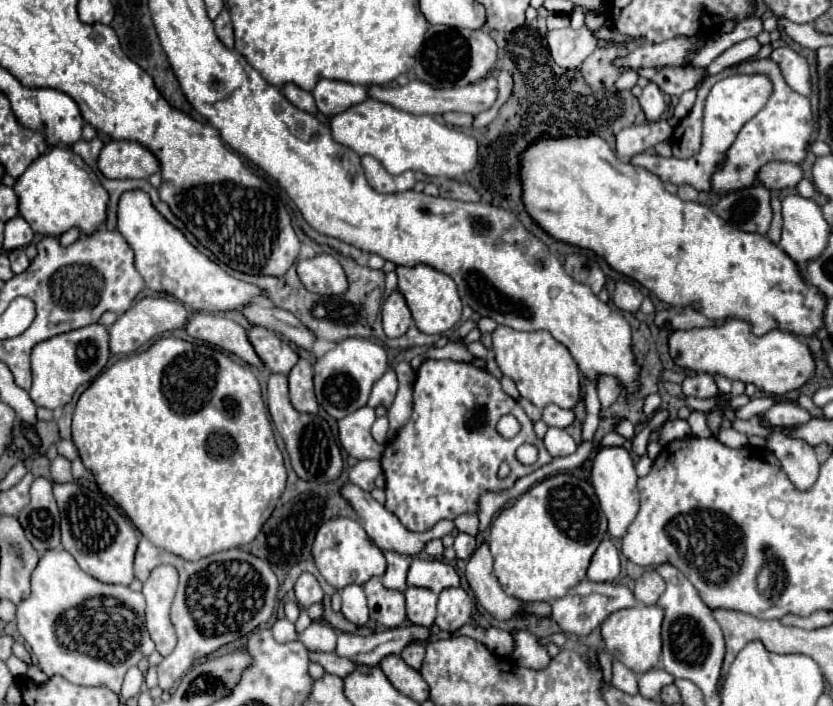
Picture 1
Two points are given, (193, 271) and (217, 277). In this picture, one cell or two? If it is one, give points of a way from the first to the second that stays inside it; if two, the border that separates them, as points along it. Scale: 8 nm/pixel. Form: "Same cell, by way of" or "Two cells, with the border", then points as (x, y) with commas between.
Same cell, by way of (206, 268)

